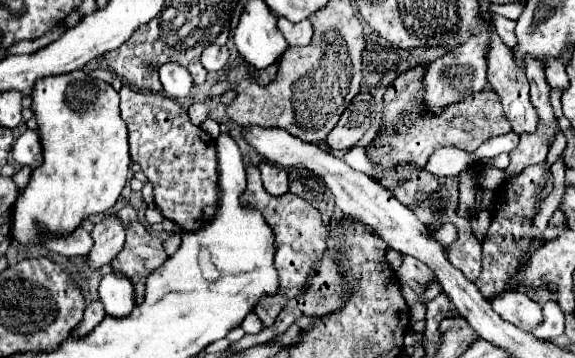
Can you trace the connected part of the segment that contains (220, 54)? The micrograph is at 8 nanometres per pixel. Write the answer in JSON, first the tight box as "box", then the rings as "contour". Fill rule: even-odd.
{"box":[201,46,229,70],"contour":[[[207,46],[203,50],[201,62],[203,62],[205,70],[221,70],[221,68],[225,68],[227,58],[229,58],[227,46]]]}

